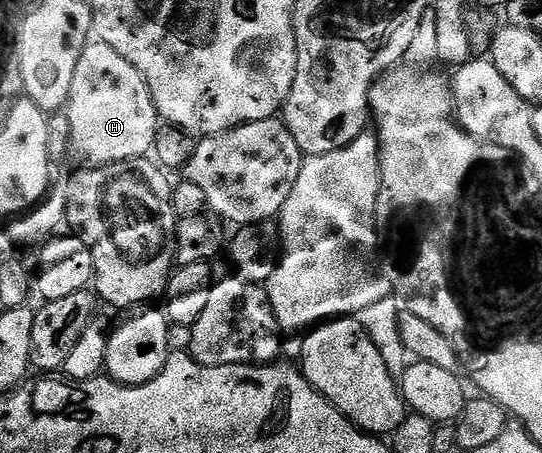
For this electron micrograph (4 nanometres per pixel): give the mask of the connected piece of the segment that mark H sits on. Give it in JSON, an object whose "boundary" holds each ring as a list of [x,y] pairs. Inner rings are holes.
{"boundary":[[[100,43],[85,46],[79,67],[75,67],[67,112],[71,123],[69,144],[72,152],[77,152],[85,160],[82,162],[93,167],[144,158],[157,138],[159,118],[151,91],[143,75],[139,75],[139,71],[115,51],[115,47]]]}

